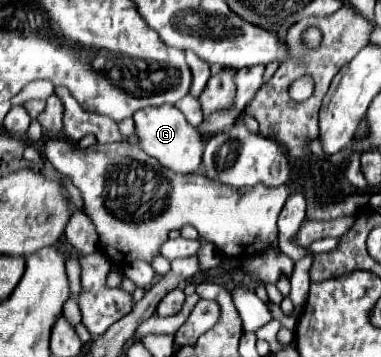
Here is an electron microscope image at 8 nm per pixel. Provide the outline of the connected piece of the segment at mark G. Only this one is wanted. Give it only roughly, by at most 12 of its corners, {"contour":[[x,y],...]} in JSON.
{"contour":[[171,105],[133,115],[139,147],[177,173],[201,167],[203,139]]}

